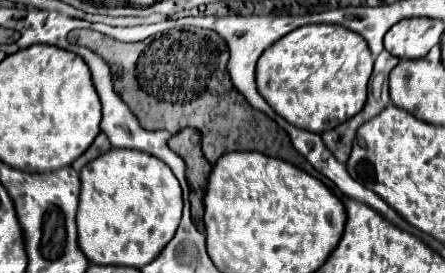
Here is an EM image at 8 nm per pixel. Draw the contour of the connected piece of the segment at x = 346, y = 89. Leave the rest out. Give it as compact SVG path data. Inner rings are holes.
M307 24L279 38L259 58L255 78L259 94L279 116L289 124L321 134L361 112L371 72L373 54L359 34L337 24Z

